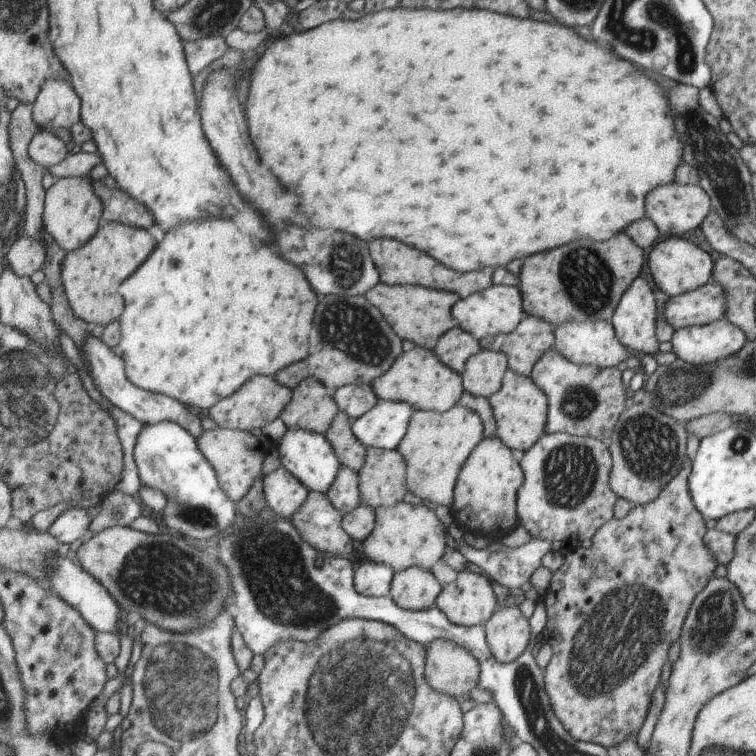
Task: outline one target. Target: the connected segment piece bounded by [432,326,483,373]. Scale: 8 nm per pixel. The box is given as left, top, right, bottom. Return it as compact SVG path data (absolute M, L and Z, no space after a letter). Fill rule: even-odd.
M457 326L444 332L437 339L437 344L432 351L444 365L448 365L455 372L462 373L467 360L482 349L480 340Z

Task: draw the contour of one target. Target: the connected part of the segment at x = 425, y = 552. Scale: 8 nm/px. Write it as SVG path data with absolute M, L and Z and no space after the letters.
M401 501L392 507L375 507L373 511L375 526L371 534L362 540L363 556L367 560L389 565L396 573L413 565L424 569L431 568L444 554L446 546L443 524L429 508Z

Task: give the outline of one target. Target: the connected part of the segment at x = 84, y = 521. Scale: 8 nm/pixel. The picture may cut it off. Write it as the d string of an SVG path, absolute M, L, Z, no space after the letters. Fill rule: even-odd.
M74 506L63 511L51 524L49 531L62 543L73 544L77 538L86 539L90 534L90 526L94 521L88 509Z

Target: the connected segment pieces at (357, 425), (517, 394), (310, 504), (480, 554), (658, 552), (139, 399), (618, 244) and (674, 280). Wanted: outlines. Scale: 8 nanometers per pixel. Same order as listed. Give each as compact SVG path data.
M379 399L373 408L352 420L352 433L365 448L395 449L405 434L413 409L404 402Z
M505 371L500 390L487 399L496 424L495 435L504 445L525 452L543 434L547 397L530 377Z
M308 491L307 500L289 520L300 536L318 551L343 556L353 550L348 533L339 526L341 514L323 493Z
M530 537L527 543L515 548L509 554L502 551L477 550L463 544L461 540L457 544L457 550L463 554L465 560L471 562L471 566L479 566L495 582L508 588L519 588L521 582L531 578L529 572L525 570L537 566L541 558L552 550L552 546L546 540Z
M685 457L683 466L675 478L661 490L651 503L633 505L632 510L623 518L608 520L592 536L589 548L577 546L573 550L563 553L563 564L556 570L563 573L555 574L555 576L559 576L557 582L551 580L551 586L555 588L555 584L557 584L557 590L551 592L550 589L547 589L540 598L546 610L546 623L539 634L552 650L551 658L544 668L544 688L555 716L563 728L578 741L589 741L590 743L601 744L605 748L615 748L617 743L623 743L629 735L635 736L636 732L640 730L651 704L651 696L657 688L659 668L667 660L667 648L669 648L669 644L675 644L675 641L679 639L679 628L682 628L684 624L687 608L693 596L699 594L711 578L711 572L713 572L717 560L712 556L711 550L707 548L704 541L705 532L707 532L704 517L693 504L692 497L688 492L687 478L690 475L690 466L691 462Z
M89 334L85 339L82 350L84 351L88 367L90 367L89 375L95 387L99 390L100 394L113 405L130 414L143 425L170 420L171 422L181 424L183 428L188 429L197 439L203 434L204 414L202 412L194 411L194 409L178 401L176 398L171 398L170 396L158 392L151 392L133 384L133 381L129 380L128 372L126 371L125 359L122 356L117 356L117 354L111 350L111 347L105 344L101 336L97 337Z
M617 233L606 241L575 240L561 248L539 252L524 260L517 287L524 299L526 315L540 318L556 327L569 321L606 320L609 322L624 292L643 266L643 252L627 236Z
M667 238L667 240L657 243L649 252L648 267L653 282L659 290L665 292L669 297L703 286L711 276L711 266L713 266L713 262L711 262L709 254L683 238Z

